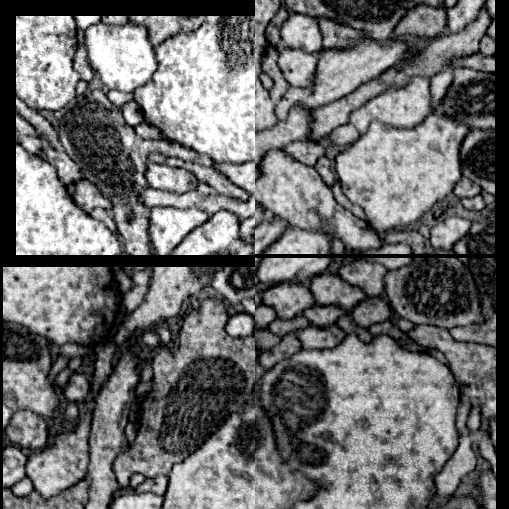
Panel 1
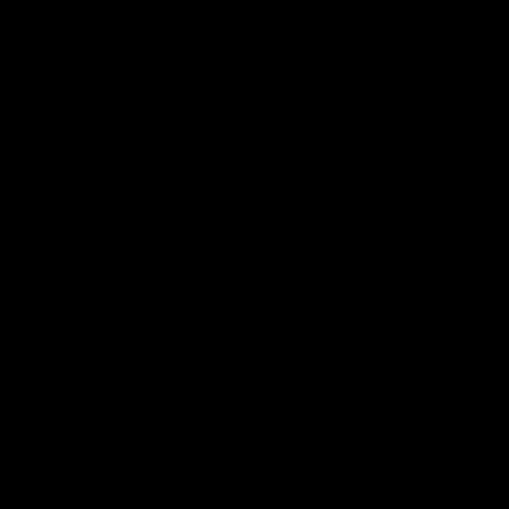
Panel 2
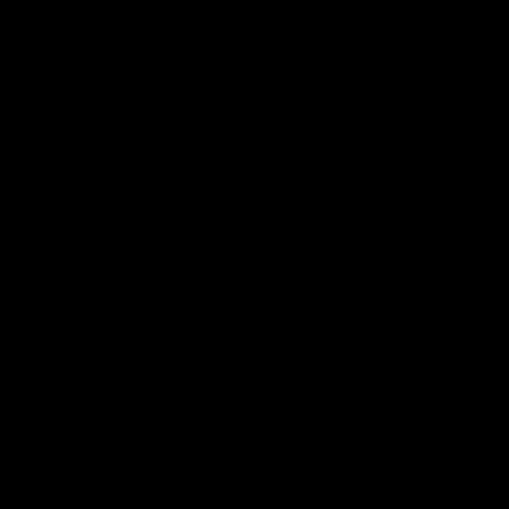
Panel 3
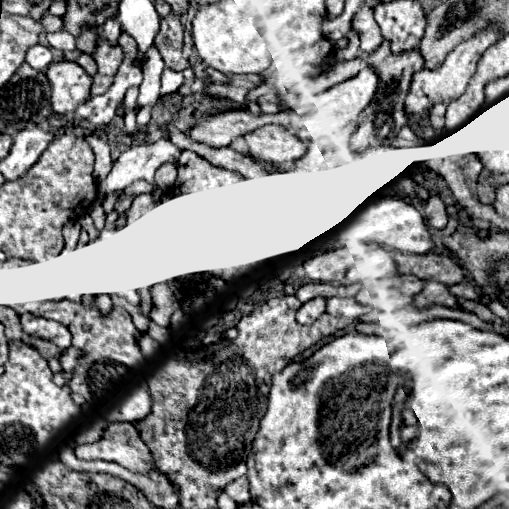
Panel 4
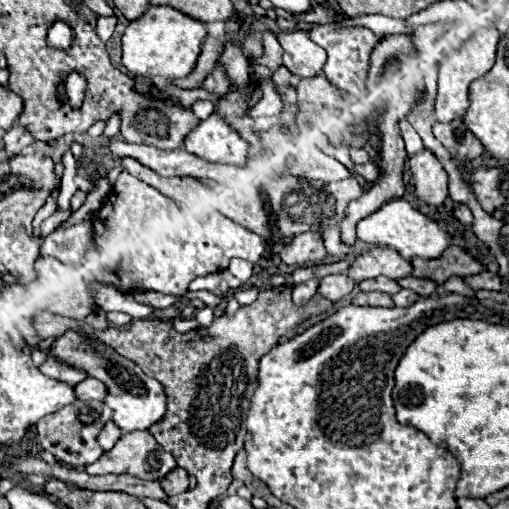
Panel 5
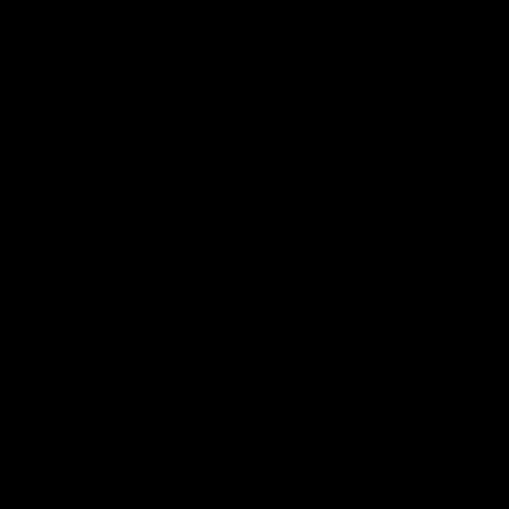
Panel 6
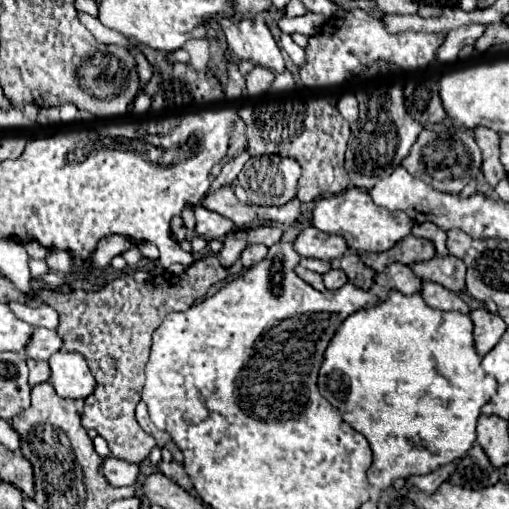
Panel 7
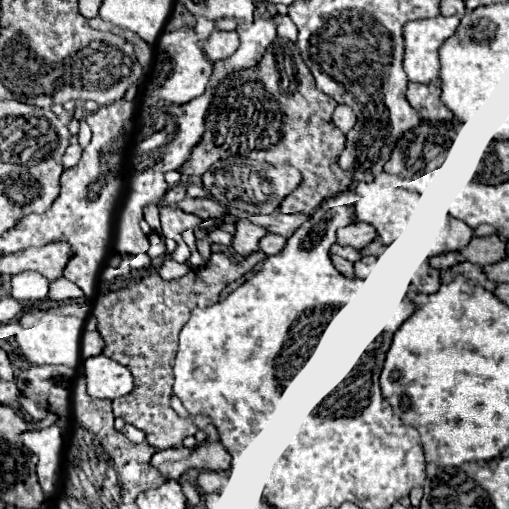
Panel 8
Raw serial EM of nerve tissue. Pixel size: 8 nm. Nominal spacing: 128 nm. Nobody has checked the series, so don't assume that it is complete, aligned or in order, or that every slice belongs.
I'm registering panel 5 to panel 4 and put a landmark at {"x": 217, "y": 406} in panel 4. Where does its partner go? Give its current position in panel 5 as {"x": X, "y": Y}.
{"x": 214, "y": 390}

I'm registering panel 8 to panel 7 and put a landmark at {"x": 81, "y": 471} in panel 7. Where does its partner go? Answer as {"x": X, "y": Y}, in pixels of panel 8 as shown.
{"x": 110, "y": 463}

